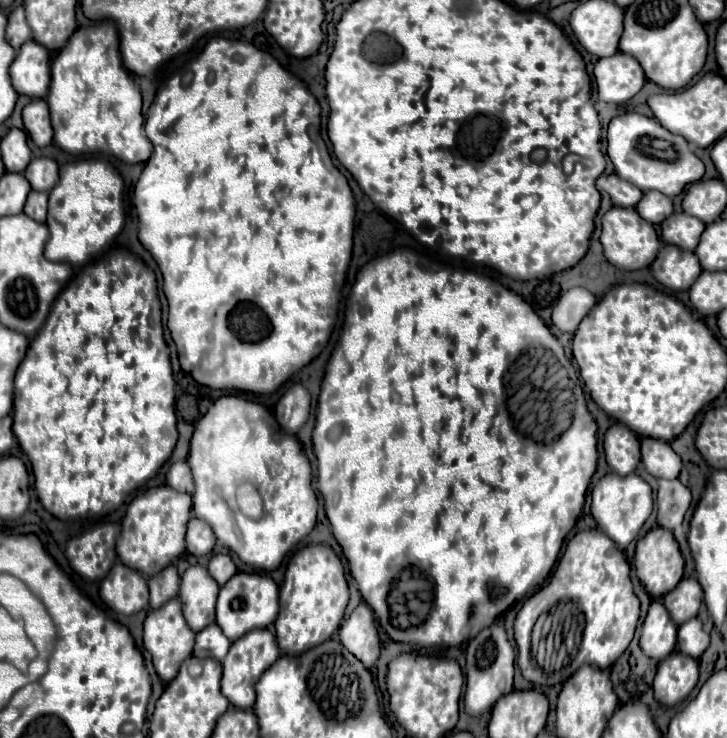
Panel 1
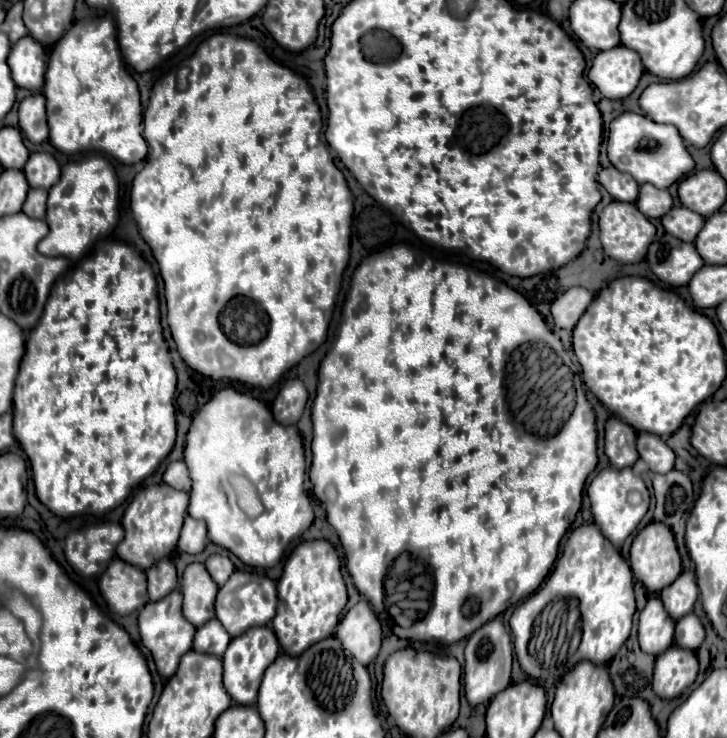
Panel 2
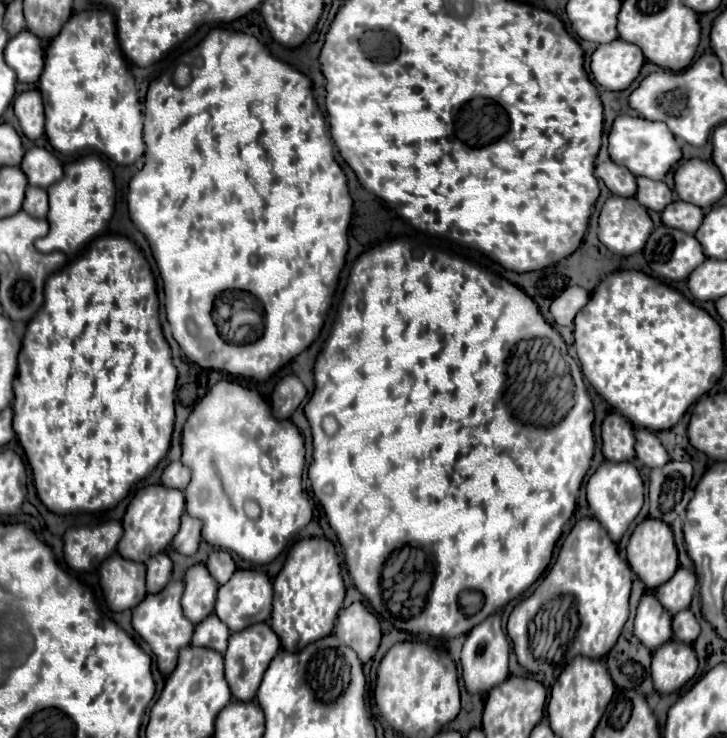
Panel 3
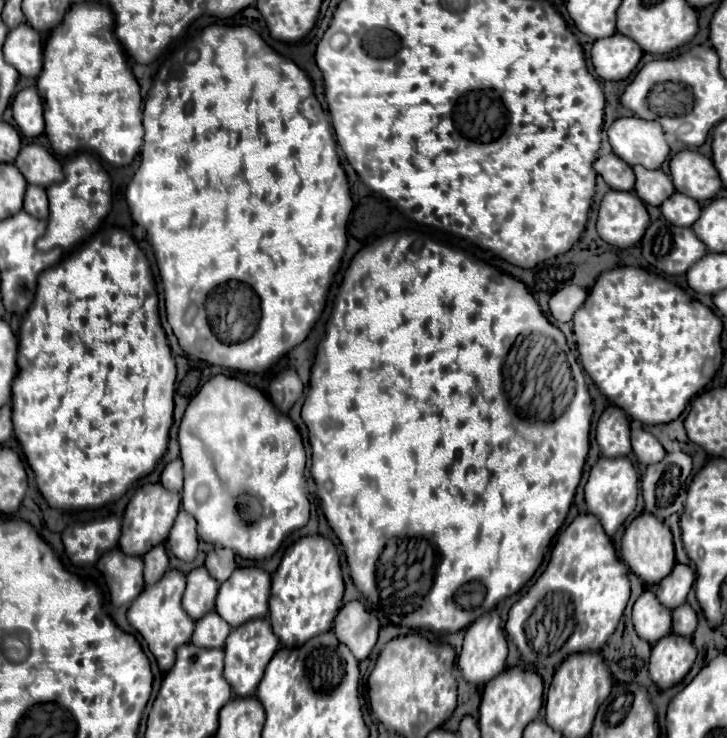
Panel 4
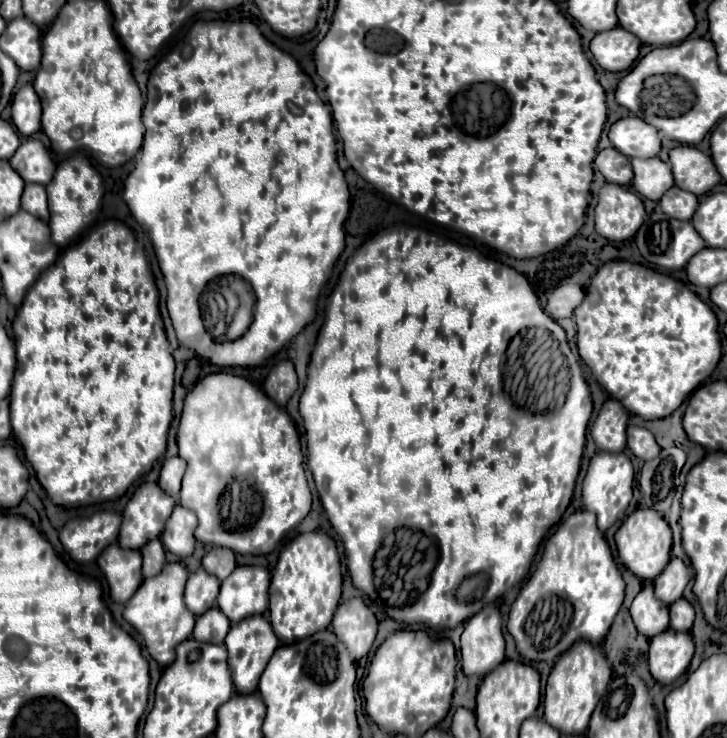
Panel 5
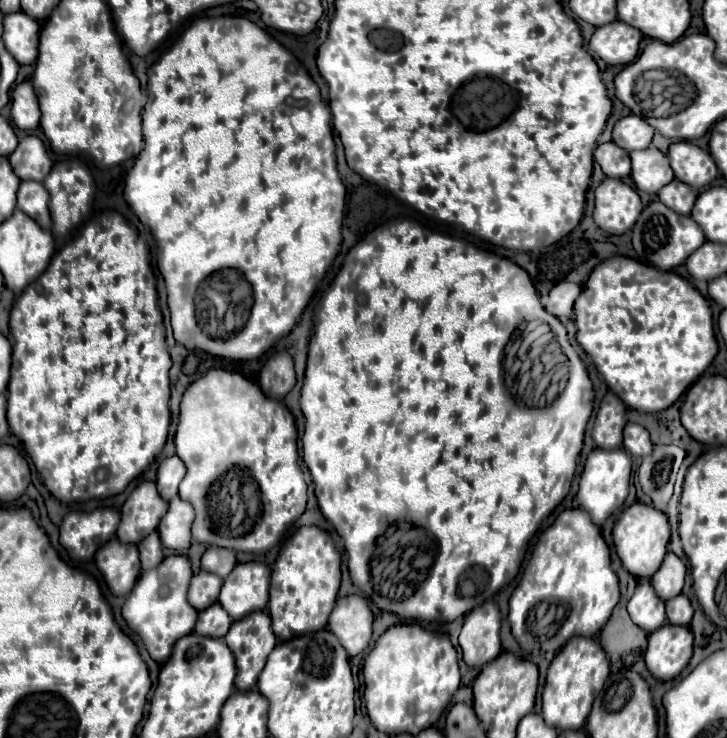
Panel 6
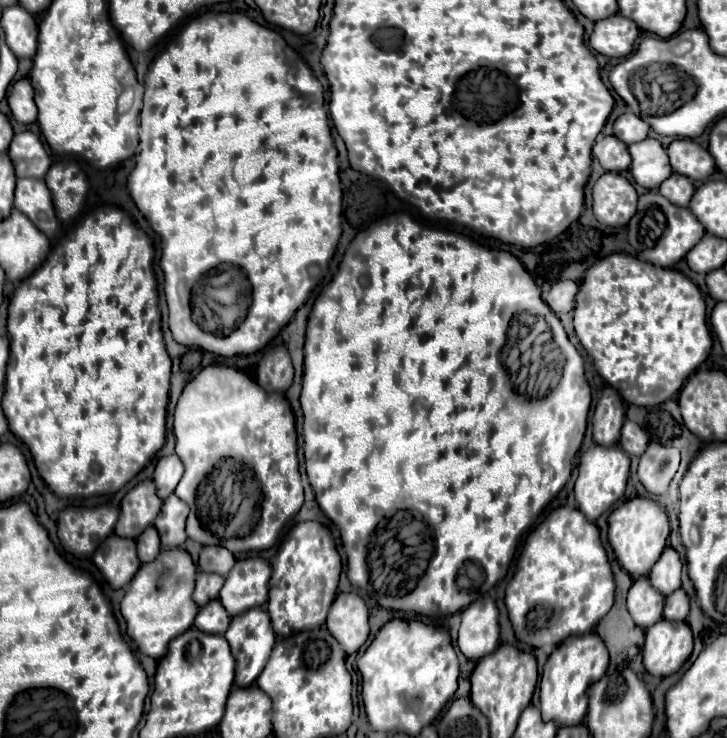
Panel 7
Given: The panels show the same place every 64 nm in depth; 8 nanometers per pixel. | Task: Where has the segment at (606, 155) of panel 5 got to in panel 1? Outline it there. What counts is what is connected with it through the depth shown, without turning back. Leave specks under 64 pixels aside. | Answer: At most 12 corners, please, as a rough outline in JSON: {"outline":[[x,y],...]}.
{"outline":[[602,174],[596,186],[608,192],[612,204],[634,208],[642,190],[634,184]]}

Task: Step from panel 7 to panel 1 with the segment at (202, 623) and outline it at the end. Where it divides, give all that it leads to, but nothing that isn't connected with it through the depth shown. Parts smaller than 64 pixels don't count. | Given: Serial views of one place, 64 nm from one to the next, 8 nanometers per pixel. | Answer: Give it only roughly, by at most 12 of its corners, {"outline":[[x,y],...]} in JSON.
{"outline":[[210,624],[196,634],[196,658],[220,662],[230,640],[218,624]]}

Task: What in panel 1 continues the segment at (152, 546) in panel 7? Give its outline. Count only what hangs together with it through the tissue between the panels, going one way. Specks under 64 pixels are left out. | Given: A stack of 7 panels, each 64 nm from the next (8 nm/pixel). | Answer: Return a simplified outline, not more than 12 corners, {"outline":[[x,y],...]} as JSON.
{"outline":[[164,568],[148,580],[150,608],[178,596],[178,572]]}

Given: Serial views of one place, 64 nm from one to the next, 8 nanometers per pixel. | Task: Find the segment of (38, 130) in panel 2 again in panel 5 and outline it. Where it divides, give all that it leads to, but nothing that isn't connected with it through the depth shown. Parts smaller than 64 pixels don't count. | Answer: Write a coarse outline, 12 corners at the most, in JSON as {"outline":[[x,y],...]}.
{"outline":[[22,86],[12,100],[12,122],[24,136],[42,126],[34,86]]}

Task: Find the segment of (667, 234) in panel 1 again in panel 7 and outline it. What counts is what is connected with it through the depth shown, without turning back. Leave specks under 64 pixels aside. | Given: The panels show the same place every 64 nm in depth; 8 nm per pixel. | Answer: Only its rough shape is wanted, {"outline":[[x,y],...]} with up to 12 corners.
{"outline":[[672,174],[658,192],[686,208],[694,184],[686,176]]}

